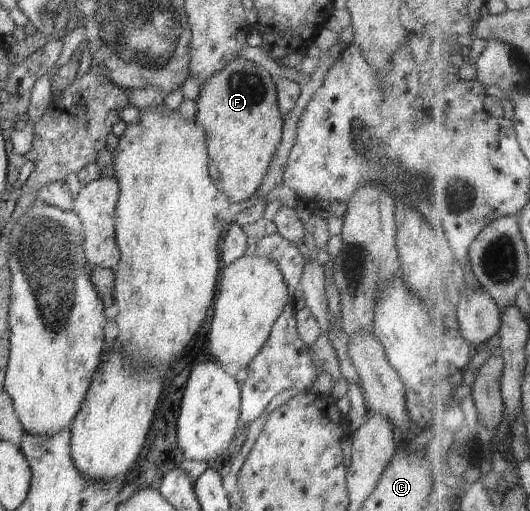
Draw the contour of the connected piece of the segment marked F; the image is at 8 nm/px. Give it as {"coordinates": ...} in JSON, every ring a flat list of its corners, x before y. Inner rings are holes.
{"coordinates":[[232,59,222,70,208,77,200,88,197,108,193,112,195,121,204,129,207,136,207,149,210,161,218,167,222,192,228,200,238,203,255,194,268,170,271,158,281,141,283,117,278,103,275,78,249,59]]}

